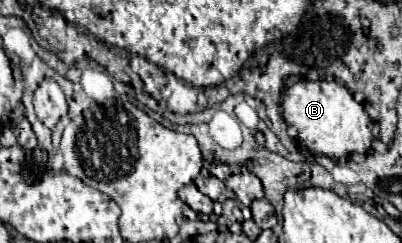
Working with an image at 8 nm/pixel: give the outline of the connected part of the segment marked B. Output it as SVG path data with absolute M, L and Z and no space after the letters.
M300 80L284 92L282 100L282 118L298 130L298 140L312 152L324 154L332 160L350 156L354 152L366 154L372 146L370 116L364 110L364 104L356 102L354 96L342 84L334 80Z

